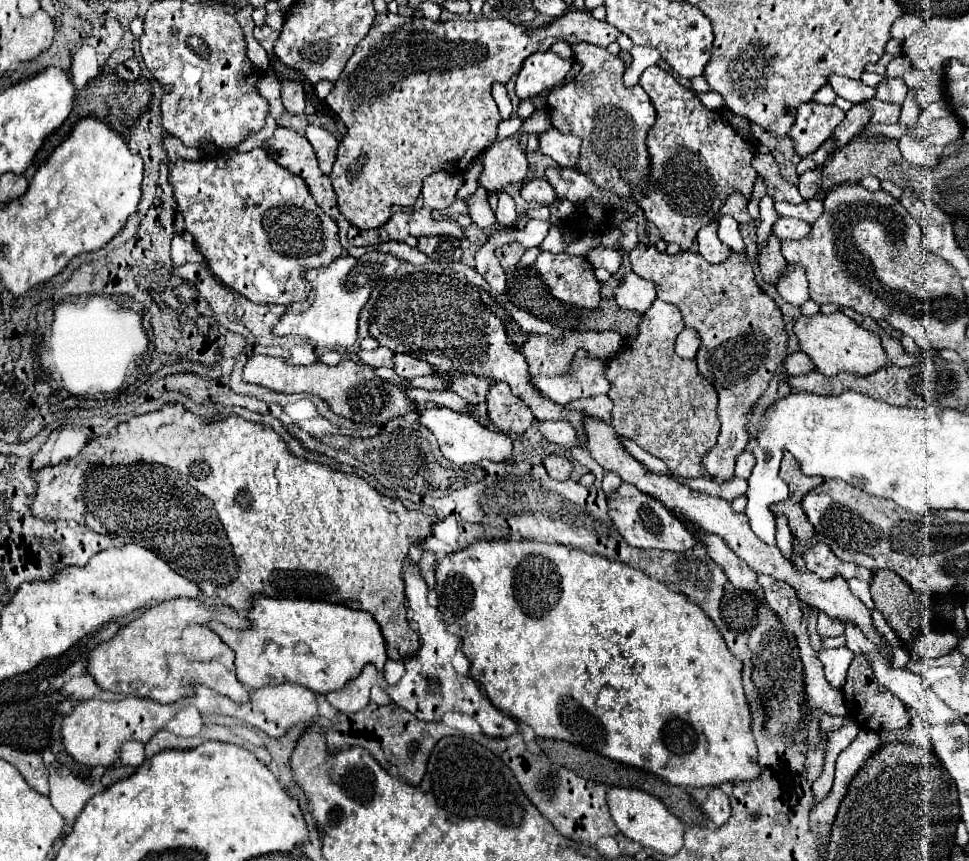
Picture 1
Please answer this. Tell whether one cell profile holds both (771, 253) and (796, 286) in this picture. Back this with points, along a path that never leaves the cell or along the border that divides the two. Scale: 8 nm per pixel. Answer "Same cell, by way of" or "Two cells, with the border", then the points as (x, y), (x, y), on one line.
Two cells, with the border (776, 285), (778, 285), (778, 282), (780, 282), (780, 280), (783, 280), (783, 277), (787, 272), (786, 268), (788, 267), (789, 263)

